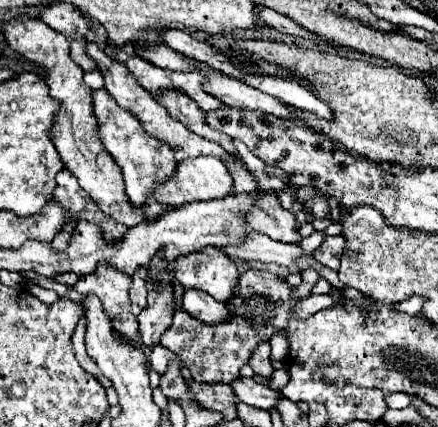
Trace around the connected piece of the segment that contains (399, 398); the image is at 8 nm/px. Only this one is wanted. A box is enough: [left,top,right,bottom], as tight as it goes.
[386,392,412,408]

